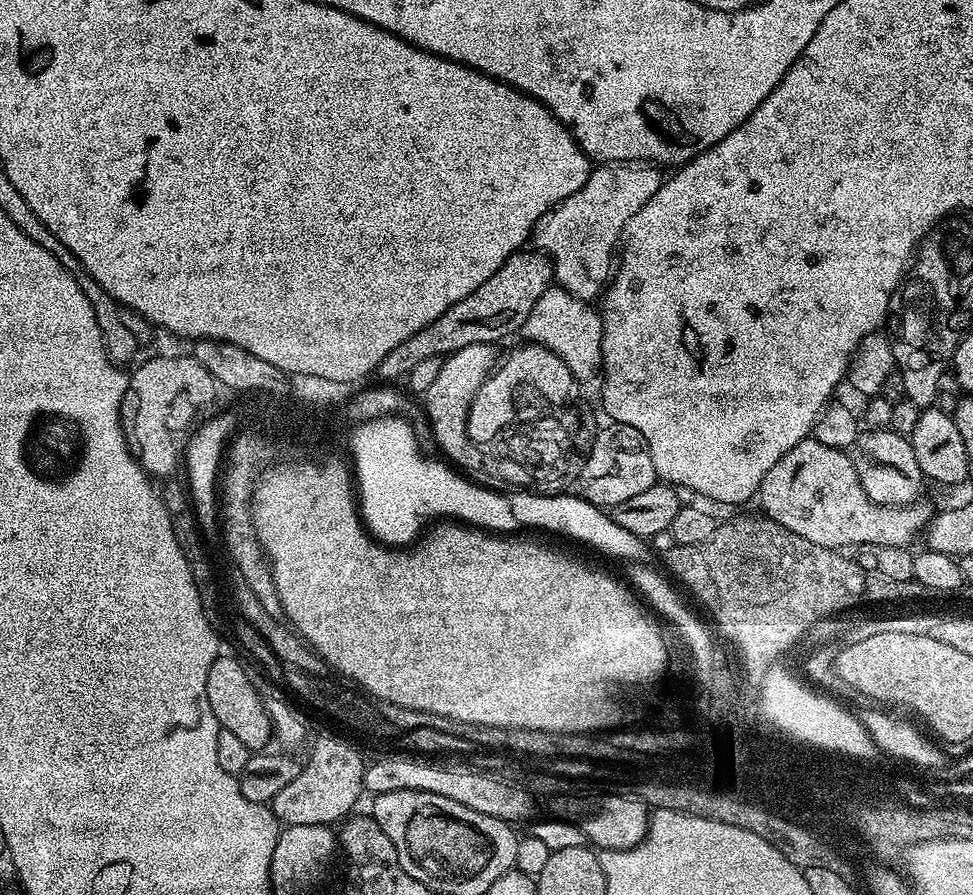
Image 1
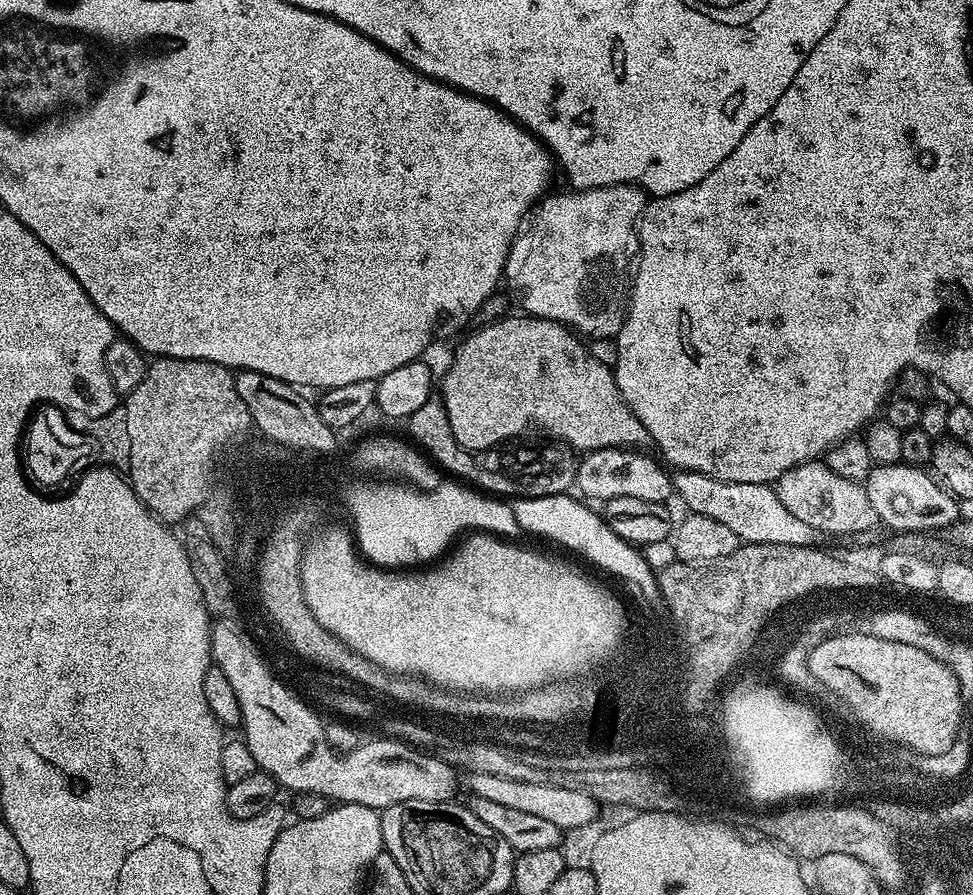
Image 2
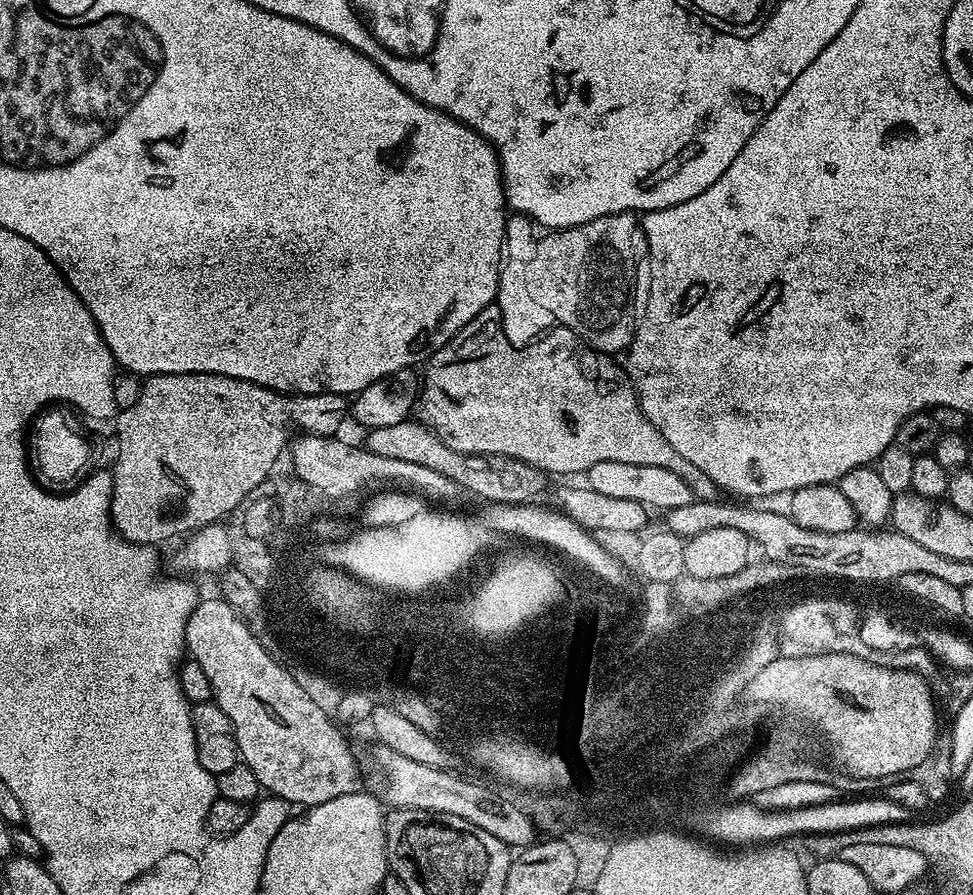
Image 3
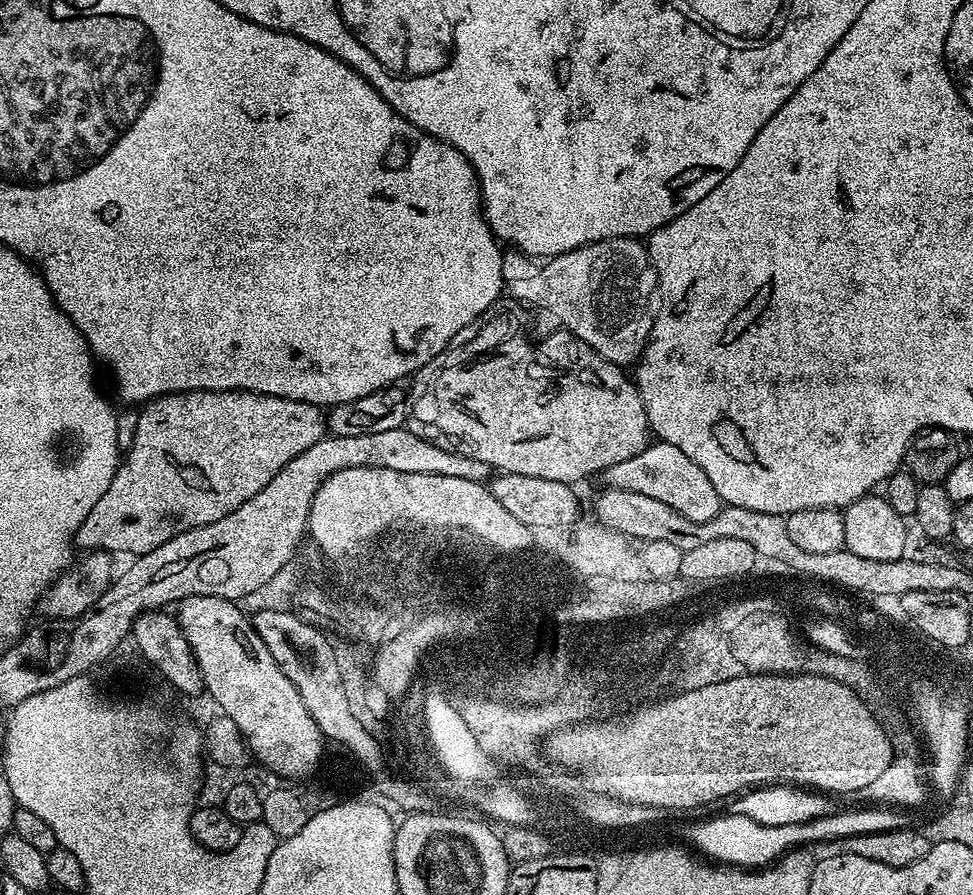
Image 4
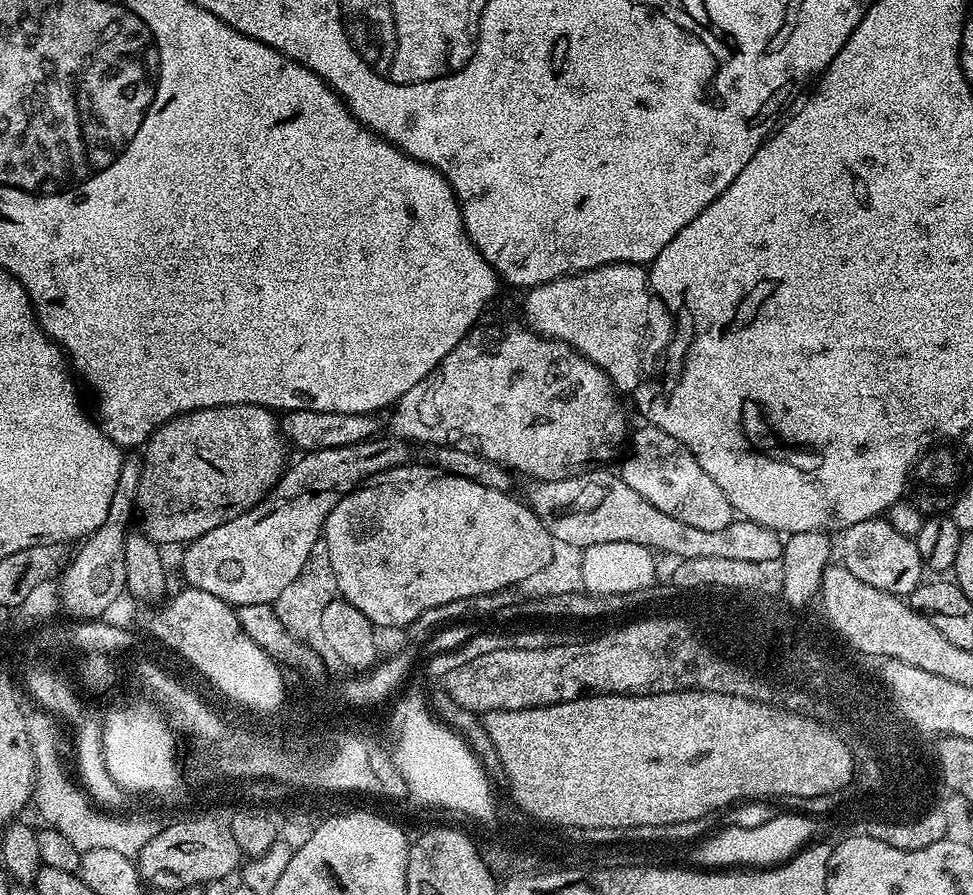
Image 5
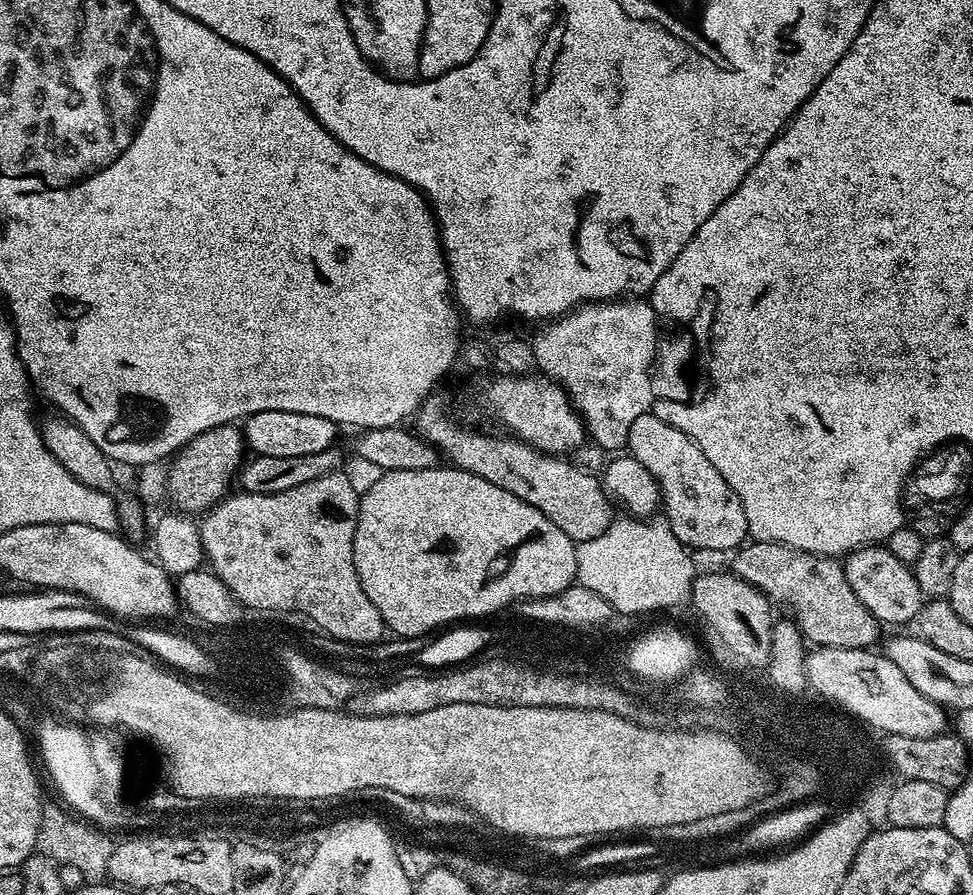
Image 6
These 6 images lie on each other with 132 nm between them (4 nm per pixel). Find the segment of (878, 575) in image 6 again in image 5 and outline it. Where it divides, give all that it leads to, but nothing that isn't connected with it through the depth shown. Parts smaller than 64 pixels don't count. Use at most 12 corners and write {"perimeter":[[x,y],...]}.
{"perimeter":[[887,518],[843,529],[842,567],[906,598],[925,579],[915,539]]}

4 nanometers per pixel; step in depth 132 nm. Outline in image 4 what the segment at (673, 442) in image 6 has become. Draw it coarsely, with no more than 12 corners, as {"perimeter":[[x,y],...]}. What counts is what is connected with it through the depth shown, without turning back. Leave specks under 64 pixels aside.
{"perimeter":[[649,443],[602,473],[607,487],[666,502],[690,522],[722,507],[702,466]]}

